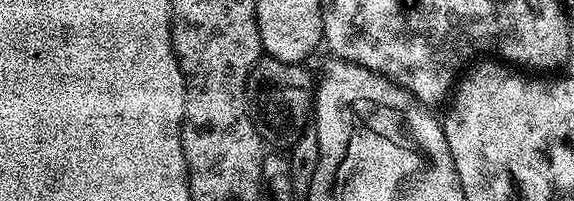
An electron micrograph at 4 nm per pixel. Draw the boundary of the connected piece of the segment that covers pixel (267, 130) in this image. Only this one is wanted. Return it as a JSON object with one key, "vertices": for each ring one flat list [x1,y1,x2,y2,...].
{"vertices":[[262,56,247,80,247,111,250,113,261,139,271,147,290,147,308,125,313,107,314,86,311,73,302,64,290,65,276,57]]}

